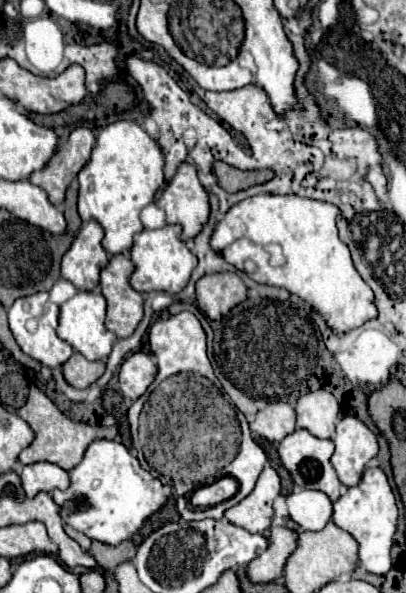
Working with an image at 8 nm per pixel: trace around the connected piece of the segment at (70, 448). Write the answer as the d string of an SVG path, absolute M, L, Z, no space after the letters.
M32 386L32 390L30 390L30 396L28 396L26 406L18 408L16 414L18 414L20 418L24 418L24 420L30 424L30 428L34 430L34 434L36 434L32 446L30 446L30 448L24 448L24 450L22 450L22 456L18 458L22 464L52 462L52 464L62 466L64 470L72 470L76 464L80 464L80 460L82 460L82 456L84 456L84 452L86 452L86 448L88 448L88 444L90 444L92 440L98 440L98 438L114 440L116 434L118 434L116 426L112 426L112 428L94 426L94 428L92 428L92 426L88 426L88 424L76 424L76 422L72 422L72 420L66 418L66 416L56 408L56 404L54 404L44 392L40 392L36 386Z

